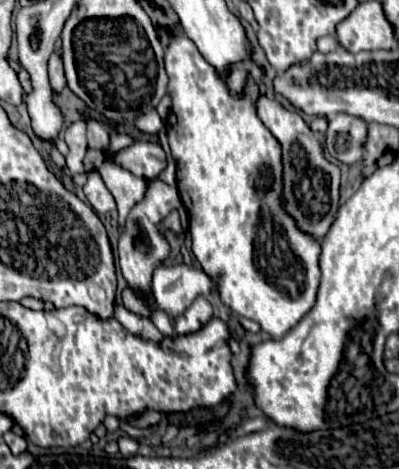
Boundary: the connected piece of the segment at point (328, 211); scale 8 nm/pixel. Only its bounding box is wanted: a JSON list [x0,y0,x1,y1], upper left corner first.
[256,96,340,240]

